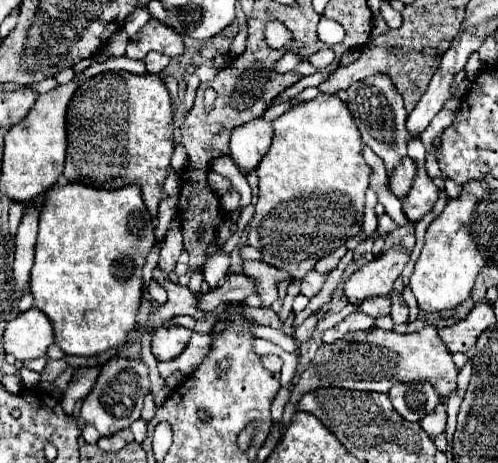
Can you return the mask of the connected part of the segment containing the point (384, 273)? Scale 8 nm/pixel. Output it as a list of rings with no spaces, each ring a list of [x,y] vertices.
[[[393,245],[381,257],[357,269],[345,281],[345,295],[351,305],[361,305],[371,295],[387,295],[393,289],[395,279],[401,275],[403,267],[409,263],[409,253],[403,245]]]

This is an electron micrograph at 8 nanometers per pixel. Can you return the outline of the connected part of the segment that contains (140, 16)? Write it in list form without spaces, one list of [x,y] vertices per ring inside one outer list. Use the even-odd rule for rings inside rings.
[[[135,9],[135,11],[127,17],[127,21],[125,21],[125,27],[123,27],[125,33],[127,33],[129,37],[133,37],[133,33],[137,33],[147,19],[151,19],[151,15],[147,15],[147,9]]]

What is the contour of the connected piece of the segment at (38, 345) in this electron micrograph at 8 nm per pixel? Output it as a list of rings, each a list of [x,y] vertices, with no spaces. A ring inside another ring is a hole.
[[[31,307],[7,323],[3,341],[5,353],[15,355],[15,359],[37,359],[43,357],[53,345],[53,327],[41,309]]]

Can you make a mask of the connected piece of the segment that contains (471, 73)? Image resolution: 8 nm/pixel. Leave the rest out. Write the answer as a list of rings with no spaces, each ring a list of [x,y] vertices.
[[[473,53],[473,55],[469,57],[467,65],[465,65],[465,73],[467,73],[467,79],[469,79],[469,81],[473,81],[473,79],[475,79],[475,75],[479,73],[479,69],[481,69],[481,61],[479,61],[479,55],[477,55],[477,53]]]

